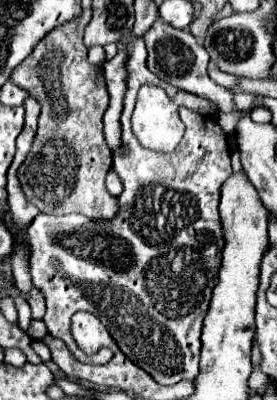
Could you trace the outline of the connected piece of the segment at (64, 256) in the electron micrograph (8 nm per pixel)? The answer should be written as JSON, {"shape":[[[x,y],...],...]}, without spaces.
{"shape":[[[143,40],[127,44],[127,92],[121,114],[121,150],[113,152],[113,170],[119,174],[123,192],[119,196],[119,212],[113,220],[89,220],[81,214],[49,216],[39,214],[25,232],[25,240],[31,246],[31,276],[33,284],[47,298],[47,312],[43,317],[51,336],[63,340],[73,356],[85,364],[107,364],[113,358],[109,348],[101,348],[95,356],[85,356],[71,338],[69,314],[87,310],[95,314],[109,330],[121,352],[139,368],[149,372],[159,384],[175,384],[191,380],[199,372],[199,348],[203,318],[209,308],[211,292],[217,284],[217,272],[221,266],[223,232],[217,212],[221,196],[221,184],[231,176],[231,156],[227,136],[213,118],[205,118],[193,110],[179,108],[179,116],[185,124],[185,136],[181,144],[169,154],[145,150],[133,130],[131,114],[135,108],[137,92],[143,84],[159,86],[167,96],[175,96],[177,88],[165,84],[147,68],[147,52]]]}

